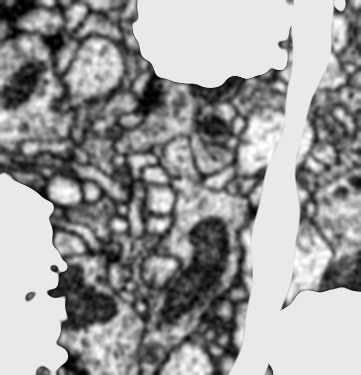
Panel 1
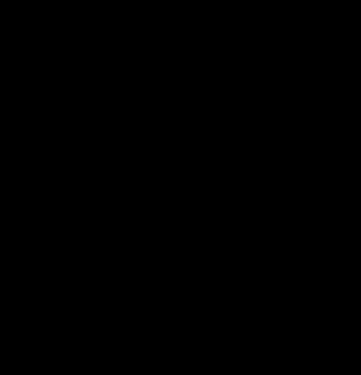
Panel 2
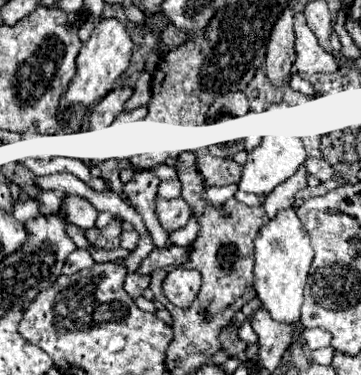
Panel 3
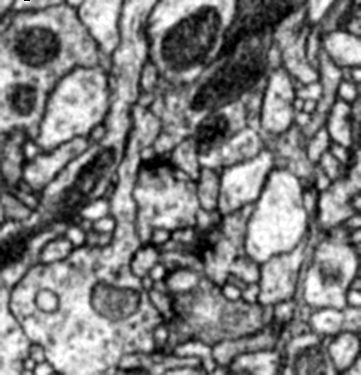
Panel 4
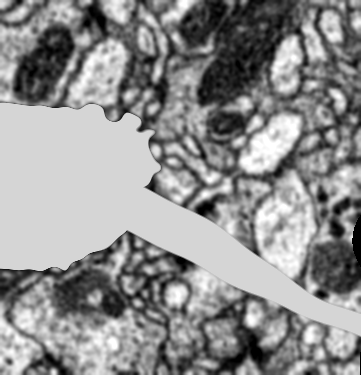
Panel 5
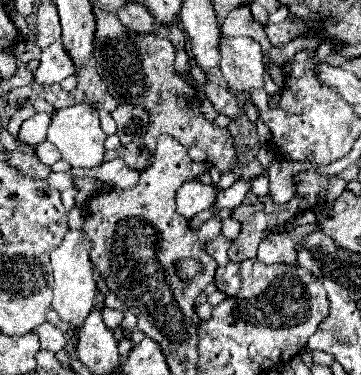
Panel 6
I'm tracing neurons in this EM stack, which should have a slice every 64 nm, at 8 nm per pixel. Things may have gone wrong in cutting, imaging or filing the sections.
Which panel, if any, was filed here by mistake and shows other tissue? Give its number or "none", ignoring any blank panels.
none

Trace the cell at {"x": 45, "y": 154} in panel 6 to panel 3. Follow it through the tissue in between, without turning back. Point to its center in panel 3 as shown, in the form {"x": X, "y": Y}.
{"x": 319, "y": 168}

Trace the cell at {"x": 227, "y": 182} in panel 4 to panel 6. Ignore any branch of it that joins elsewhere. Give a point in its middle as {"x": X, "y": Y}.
{"x": 75, "y": 130}

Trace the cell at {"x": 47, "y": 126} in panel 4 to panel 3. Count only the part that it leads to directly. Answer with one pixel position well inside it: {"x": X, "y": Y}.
{"x": 108, "y": 52}

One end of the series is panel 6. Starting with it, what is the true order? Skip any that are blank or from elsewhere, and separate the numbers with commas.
6, 1, 3, 5, 4

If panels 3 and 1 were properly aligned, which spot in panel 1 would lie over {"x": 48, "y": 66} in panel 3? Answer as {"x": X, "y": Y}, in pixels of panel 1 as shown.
{"x": 27, "y": 79}

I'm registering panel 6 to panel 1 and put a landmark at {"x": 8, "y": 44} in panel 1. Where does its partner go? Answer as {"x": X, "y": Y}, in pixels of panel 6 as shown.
{"x": 326, "y": 47}

